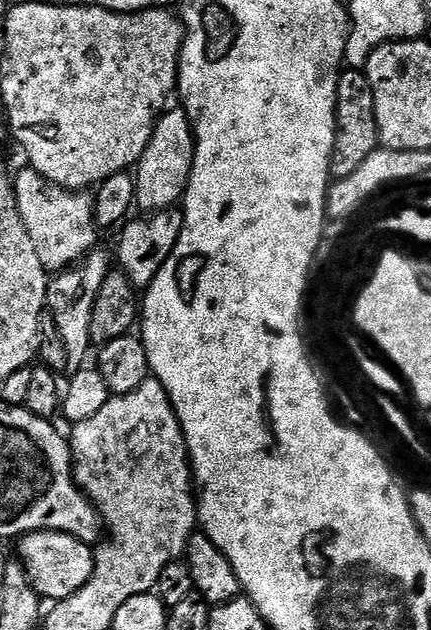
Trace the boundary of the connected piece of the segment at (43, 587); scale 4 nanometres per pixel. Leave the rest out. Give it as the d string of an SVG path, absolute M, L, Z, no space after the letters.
M30 532L18 537L18 560L25 566L25 574L44 601L58 602L77 594L93 574L95 554L92 545L73 538L67 532Z

